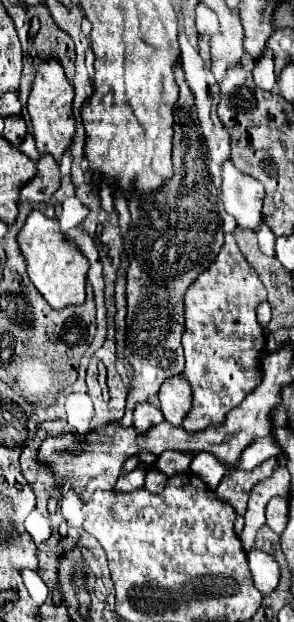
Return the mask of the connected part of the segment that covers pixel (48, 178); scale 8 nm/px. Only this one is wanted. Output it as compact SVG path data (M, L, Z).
M44 154L36 162L36 166L38 166L38 174L30 184L26 184L22 188L20 198L22 200L32 200L32 202L48 202L52 198L52 194L60 188L58 162L52 156Z

